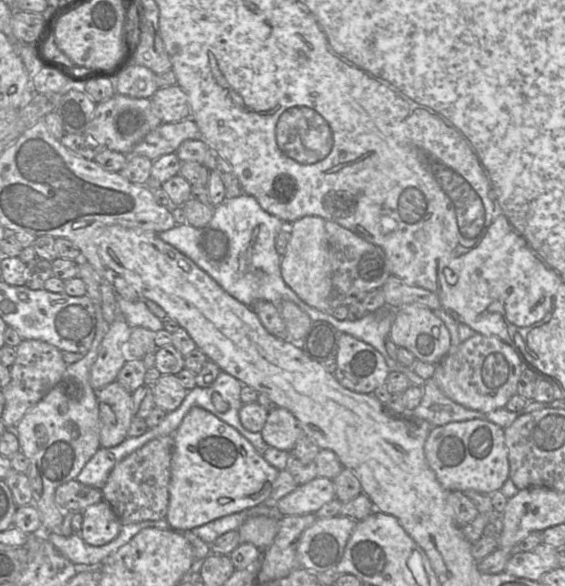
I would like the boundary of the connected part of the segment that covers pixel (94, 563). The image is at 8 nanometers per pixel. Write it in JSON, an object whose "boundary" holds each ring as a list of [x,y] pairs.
{"boundary":[[[166,519],[123,525],[118,536],[103,546],[91,546],[77,534],[69,537],[65,537],[56,532],[43,532],[43,534],[61,555],[75,565],[76,570],[79,567],[79,570],[86,570],[98,567],[101,562],[115,554],[120,547],[127,544],[135,535],[145,528],[172,530]]]}

